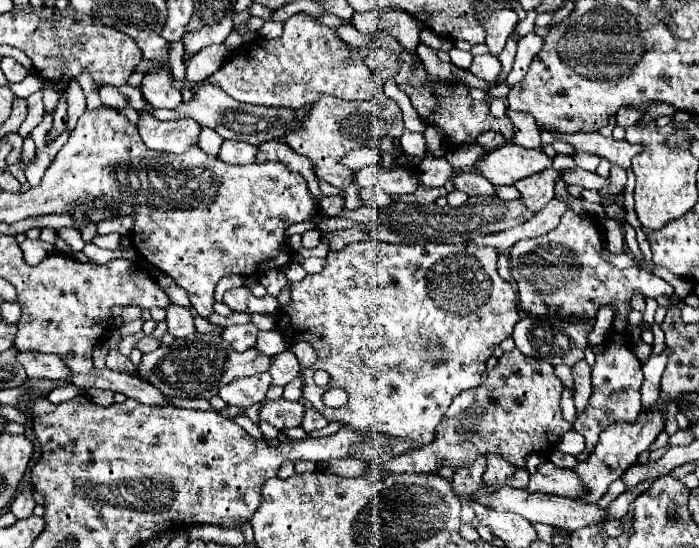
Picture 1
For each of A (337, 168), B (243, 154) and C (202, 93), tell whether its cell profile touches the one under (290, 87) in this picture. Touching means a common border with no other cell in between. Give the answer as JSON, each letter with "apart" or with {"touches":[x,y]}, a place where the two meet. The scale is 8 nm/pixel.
{"A":{"touches":[339,98]},"B":"apart","C":{"touches":[247,103]}}

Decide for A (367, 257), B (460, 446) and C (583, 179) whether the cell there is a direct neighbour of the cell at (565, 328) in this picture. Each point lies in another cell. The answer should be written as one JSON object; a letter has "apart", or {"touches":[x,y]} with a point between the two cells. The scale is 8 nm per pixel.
{"A":{"touches":[514,325]},"B":{"touches":[534,358]},"C":"apart"}

